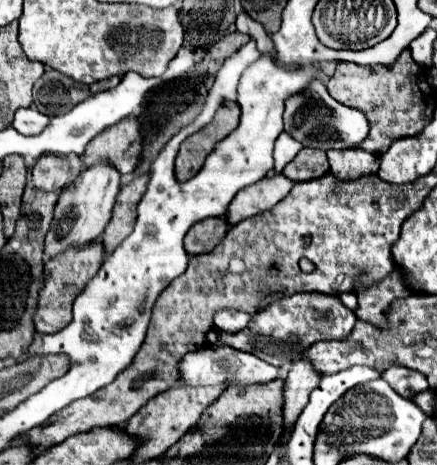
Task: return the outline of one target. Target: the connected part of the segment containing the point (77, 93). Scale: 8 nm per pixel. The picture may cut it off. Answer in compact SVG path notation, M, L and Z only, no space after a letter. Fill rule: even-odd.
M50 67L42 75L42 79L38 79L34 85L34 105L40 113L48 117L66 113L88 95L90 95L88 85L82 85Z

